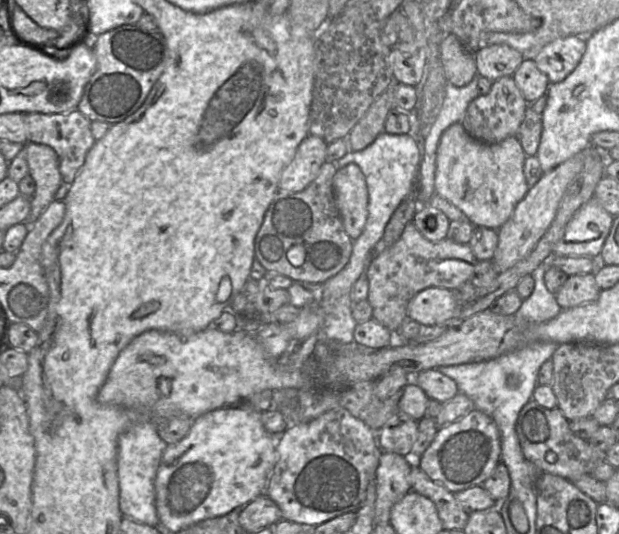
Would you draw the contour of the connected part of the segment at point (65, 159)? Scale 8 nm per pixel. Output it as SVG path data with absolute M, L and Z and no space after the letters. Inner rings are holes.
M77 109L62 114L25 113L27 141L51 147L59 160L63 184L71 185L96 140L91 133L91 121Z

